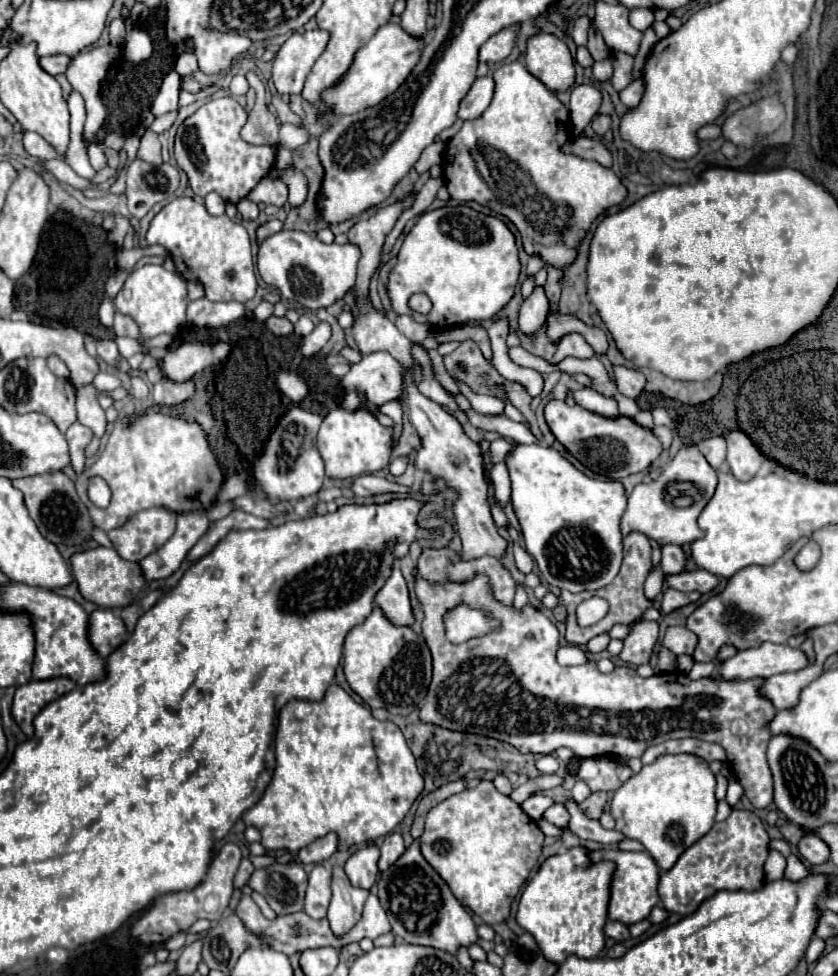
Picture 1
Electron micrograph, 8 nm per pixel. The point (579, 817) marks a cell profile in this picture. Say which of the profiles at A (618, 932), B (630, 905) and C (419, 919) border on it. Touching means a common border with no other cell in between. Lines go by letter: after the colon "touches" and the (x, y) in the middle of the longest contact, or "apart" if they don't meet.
A: apart
B: touches (603, 846)
C: apart

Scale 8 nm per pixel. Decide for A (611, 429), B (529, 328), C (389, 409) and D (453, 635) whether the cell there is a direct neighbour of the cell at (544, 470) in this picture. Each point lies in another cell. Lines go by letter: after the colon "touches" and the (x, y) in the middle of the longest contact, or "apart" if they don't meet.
A: touches (609, 479)
B: apart
C: apart
D: apart

